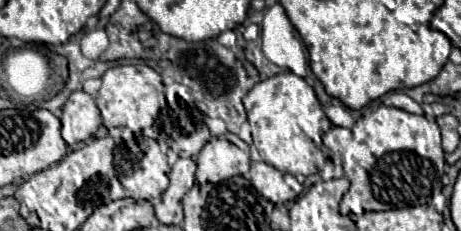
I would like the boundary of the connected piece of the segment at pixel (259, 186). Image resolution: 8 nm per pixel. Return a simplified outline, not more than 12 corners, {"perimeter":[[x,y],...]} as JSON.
{"perimeter":[[253,162],[253,188],[273,204],[295,200],[303,185],[267,162]]}

